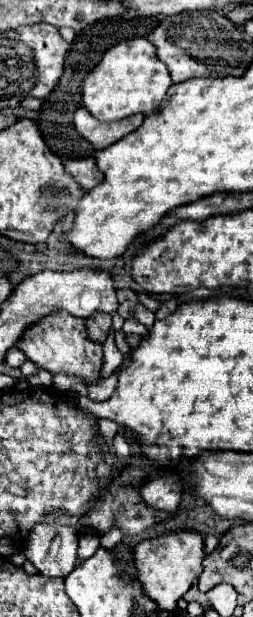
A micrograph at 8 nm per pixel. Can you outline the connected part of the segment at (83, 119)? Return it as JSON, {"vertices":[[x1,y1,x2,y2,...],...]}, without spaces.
{"vertices":[[79,107,75,111,75,127,77,127,77,131,97,151,117,143,121,137,135,131,141,121,143,121,141,115,135,115,135,117,123,119,123,121,115,121,115,123,101,123,99,119,93,119,93,115,89,115,89,111,85,111,85,107]]}

